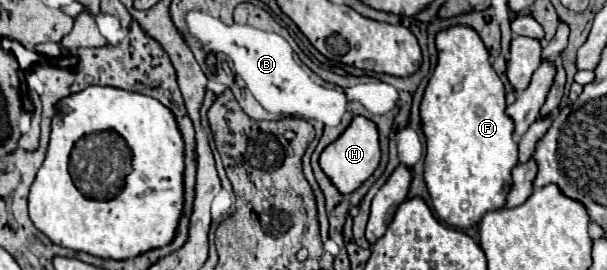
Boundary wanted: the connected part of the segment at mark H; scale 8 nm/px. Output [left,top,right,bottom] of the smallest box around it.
[319,115,381,195]

